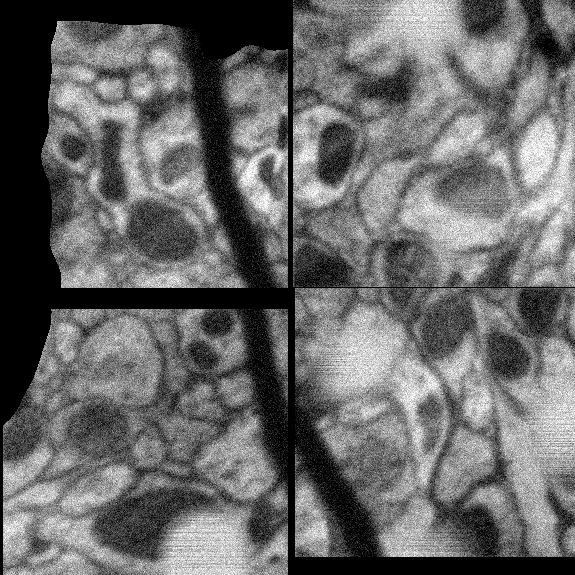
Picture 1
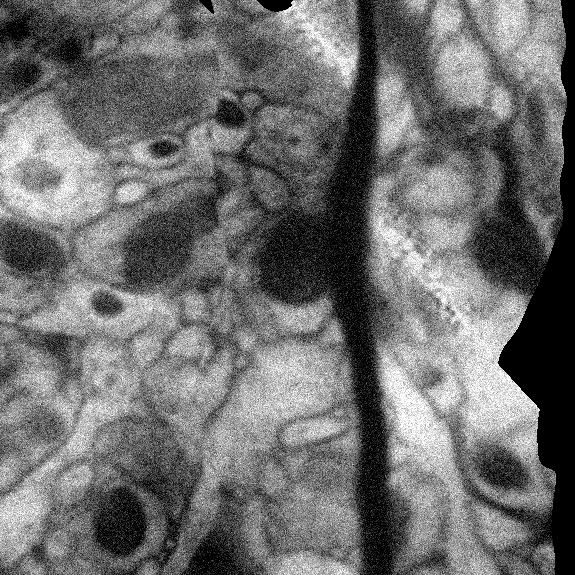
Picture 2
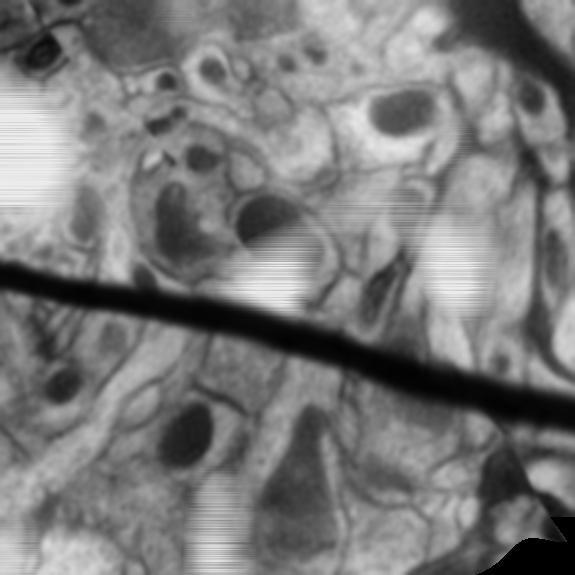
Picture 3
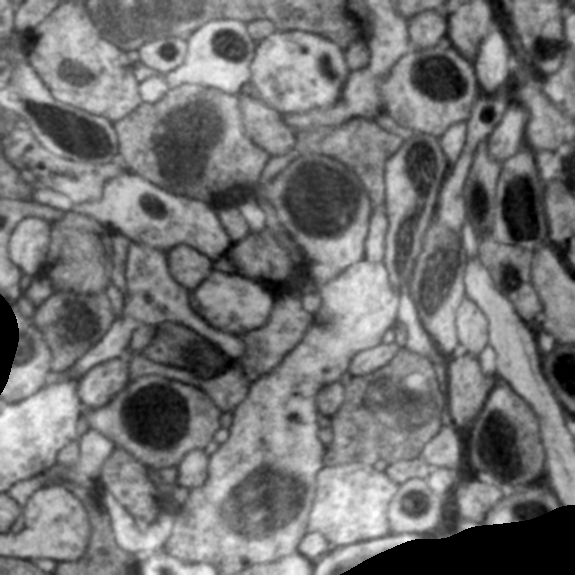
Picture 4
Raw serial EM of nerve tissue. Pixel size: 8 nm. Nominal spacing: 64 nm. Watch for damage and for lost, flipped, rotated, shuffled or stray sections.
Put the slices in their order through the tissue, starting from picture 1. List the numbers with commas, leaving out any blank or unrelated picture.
1, 4, 2, 3

